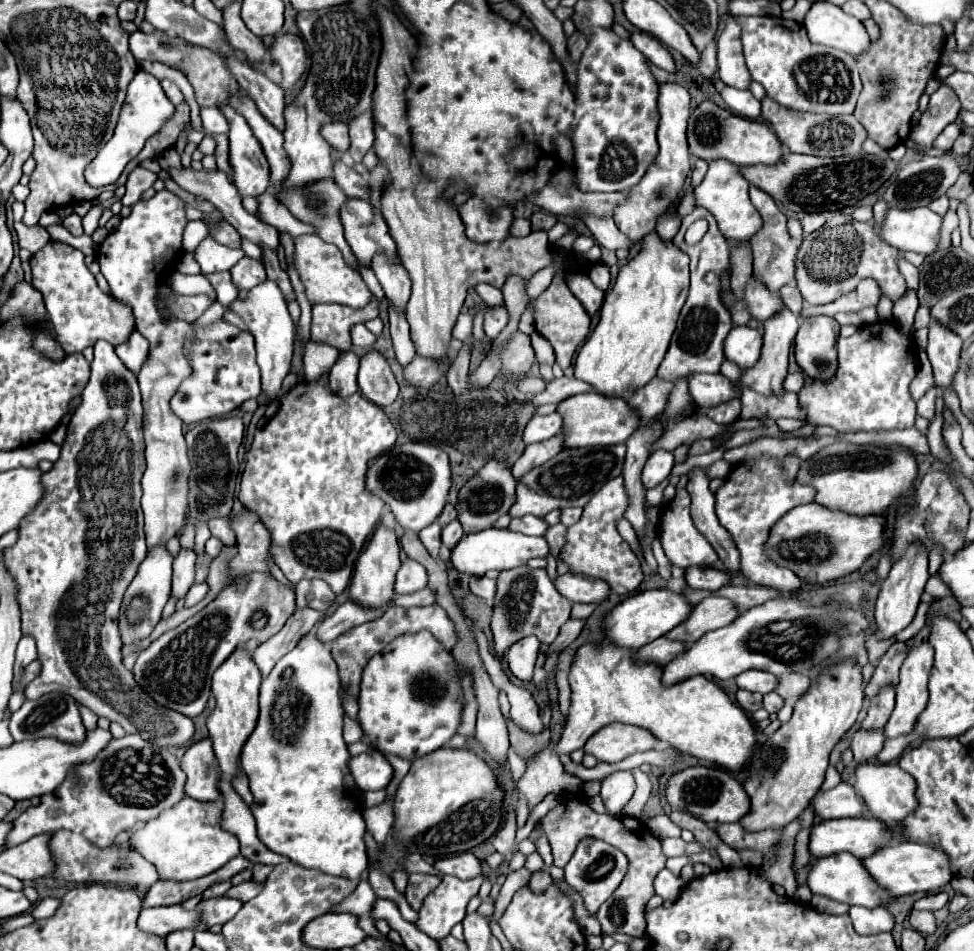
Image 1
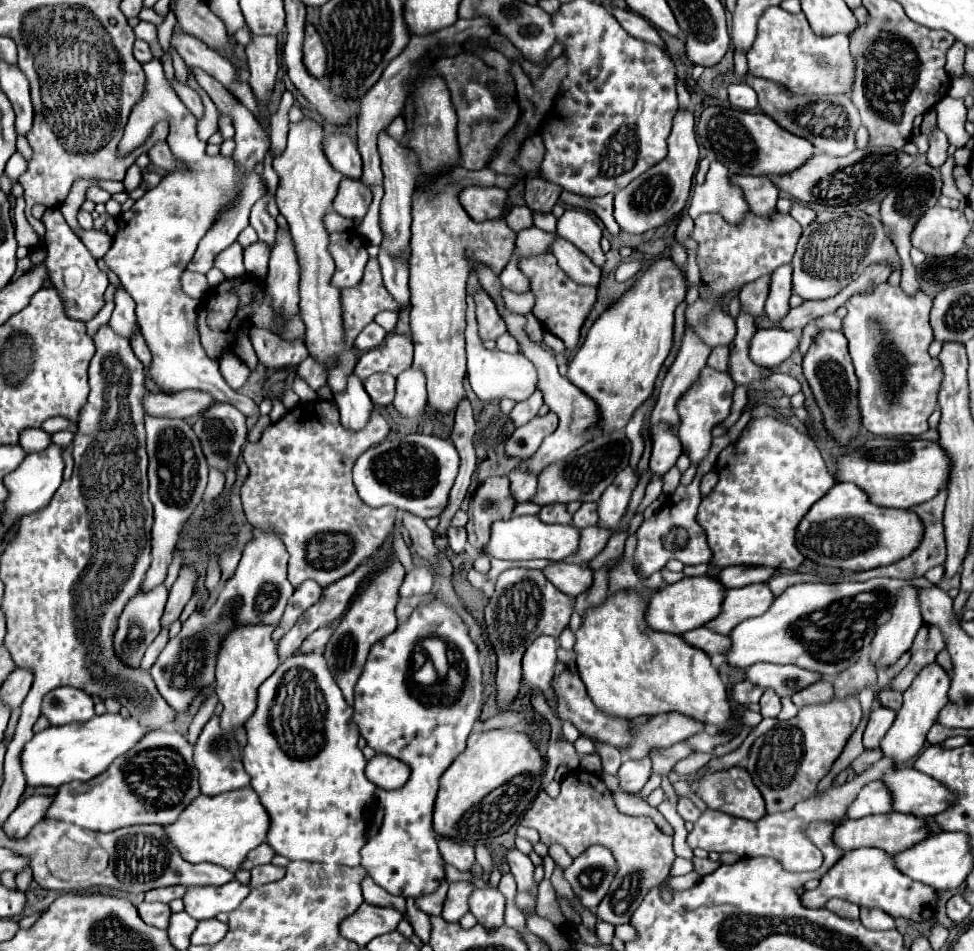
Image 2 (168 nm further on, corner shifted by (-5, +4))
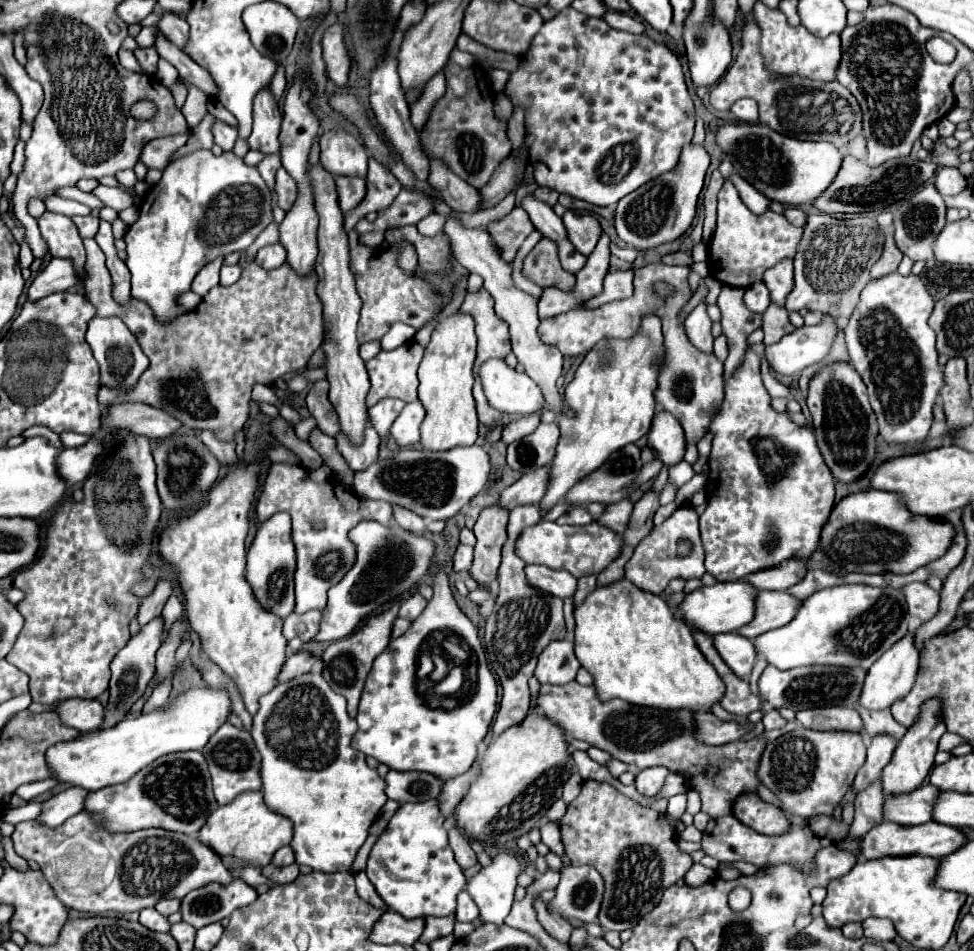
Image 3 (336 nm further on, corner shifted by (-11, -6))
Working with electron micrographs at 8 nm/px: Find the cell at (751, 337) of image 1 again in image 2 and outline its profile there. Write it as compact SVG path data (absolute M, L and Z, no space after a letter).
M759 328L749 344L749 358L757 366L775 368L787 360L799 346L795 332L783 328Z

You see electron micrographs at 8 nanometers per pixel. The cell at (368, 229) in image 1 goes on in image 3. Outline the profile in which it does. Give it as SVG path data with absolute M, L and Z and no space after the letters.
M337 176L335 184L337 184L339 208L343 212L353 210L365 198L365 178L359 178L359 176Z

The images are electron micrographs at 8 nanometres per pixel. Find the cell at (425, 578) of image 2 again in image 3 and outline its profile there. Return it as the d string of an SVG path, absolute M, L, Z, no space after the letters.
M415 592L415 594L411 594L409 598L405 598L405 600L401 602L399 616L401 616L401 618L407 618L407 620L413 622L413 620L425 610L425 606L427 606L427 600L425 600L419 592Z

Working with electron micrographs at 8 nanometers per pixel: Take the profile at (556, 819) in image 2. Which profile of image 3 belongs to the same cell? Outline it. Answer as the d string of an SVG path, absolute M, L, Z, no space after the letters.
M583 782L581 794L569 804L559 824L563 846L573 866L593 866L605 880L599 924L607 930L623 932L633 928L659 904L663 890L693 866L691 856L677 846L677 832L665 816L639 806L611 784Z

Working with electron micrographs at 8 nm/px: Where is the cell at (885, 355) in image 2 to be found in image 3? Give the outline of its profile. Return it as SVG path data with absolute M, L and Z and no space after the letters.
M891 272L865 286L861 302L845 328L851 364L869 388L871 408L885 442L921 442L929 434L933 404L943 384L937 364L935 332L927 324L933 306L935 300L919 276Z

